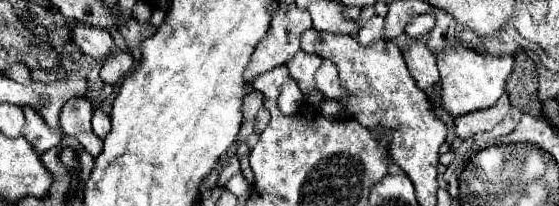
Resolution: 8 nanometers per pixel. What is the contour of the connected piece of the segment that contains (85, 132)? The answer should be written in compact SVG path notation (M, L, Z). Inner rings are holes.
M78 96L78 100L66 102L60 112L60 126L66 134L76 136L86 152L98 156L102 152L102 140L92 132L92 104L86 96Z

